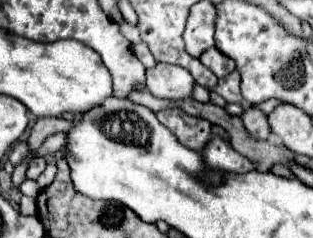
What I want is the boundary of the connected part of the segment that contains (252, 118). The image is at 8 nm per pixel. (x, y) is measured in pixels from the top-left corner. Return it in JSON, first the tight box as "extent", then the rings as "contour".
{"extent":[242,107,270,139],"contour":[[[250,107],[246,109],[246,113],[242,115],[242,123],[244,123],[244,129],[246,133],[252,137],[252,139],[268,139],[270,135],[270,125],[268,125],[268,117],[266,113]]]}

